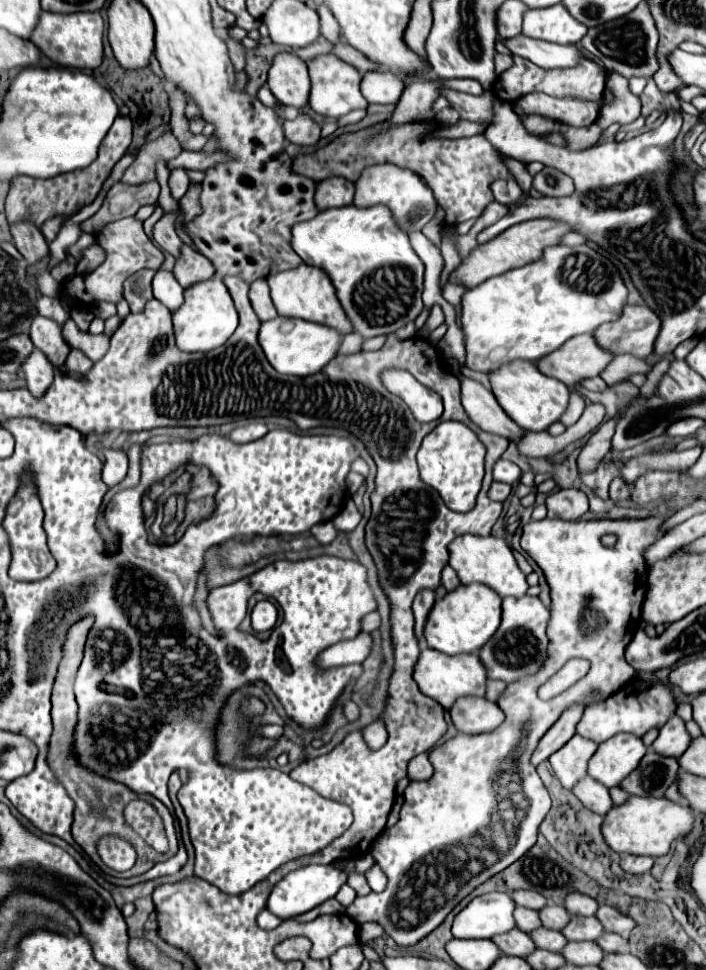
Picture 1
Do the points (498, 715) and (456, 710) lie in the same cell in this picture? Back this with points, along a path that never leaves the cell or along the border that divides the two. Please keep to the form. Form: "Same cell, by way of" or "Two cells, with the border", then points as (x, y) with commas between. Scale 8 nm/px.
Same cell, by way of (476, 707)

